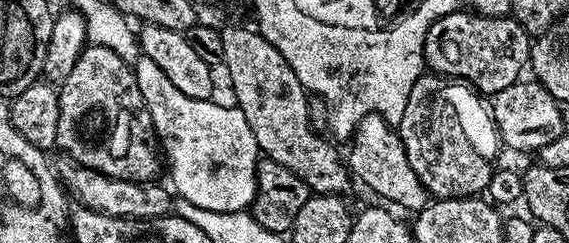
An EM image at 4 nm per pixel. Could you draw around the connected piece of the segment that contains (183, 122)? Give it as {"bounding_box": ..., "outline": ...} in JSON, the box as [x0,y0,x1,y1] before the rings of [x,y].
{"bounding_box":[132,56,260,212],"outline":[[[139,56],[133,62],[132,68],[136,75],[136,83],[140,87],[140,95],[144,95],[144,103],[150,112],[150,118],[154,124],[157,140],[160,142],[161,152],[170,160],[170,177],[174,180],[173,188],[178,188],[177,196],[181,200],[194,204],[206,211],[216,212],[240,212],[249,210],[254,204],[254,192],[256,191],[256,167],[260,160],[260,150],[256,139],[252,135],[252,127],[248,127],[248,119],[237,107],[230,109],[226,105],[217,105],[217,100],[201,101],[184,95],[184,91],[177,89],[152,63],[152,59]]]}

